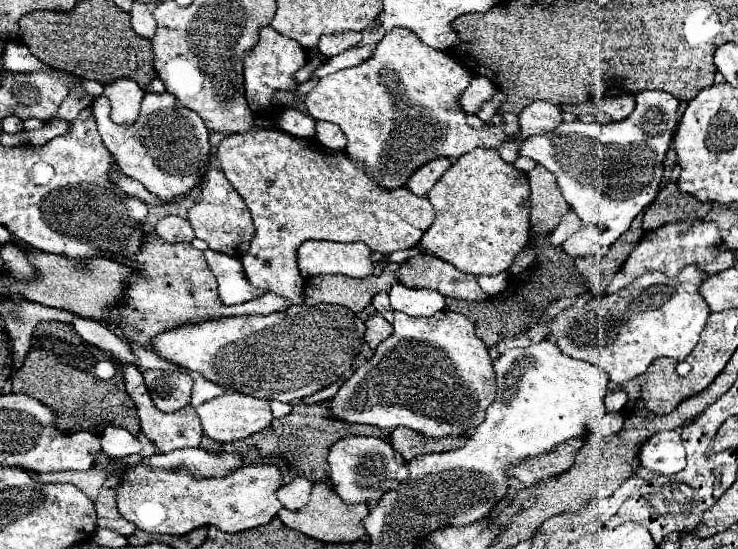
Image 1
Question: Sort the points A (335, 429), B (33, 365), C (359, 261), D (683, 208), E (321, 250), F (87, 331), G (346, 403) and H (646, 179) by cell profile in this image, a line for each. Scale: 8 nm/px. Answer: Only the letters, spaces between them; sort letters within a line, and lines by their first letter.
A
B
C E
D
F
G
H

